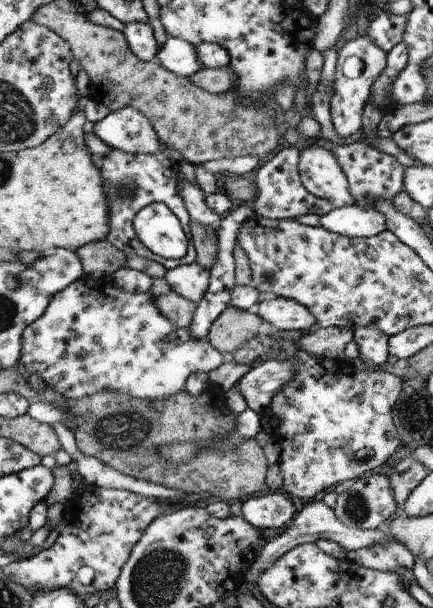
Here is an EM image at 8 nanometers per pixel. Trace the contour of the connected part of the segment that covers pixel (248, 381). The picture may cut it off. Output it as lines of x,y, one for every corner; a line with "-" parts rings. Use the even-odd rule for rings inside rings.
271,360
256,364
235,384
254,412
268,412
274,395
295,375
291,363

